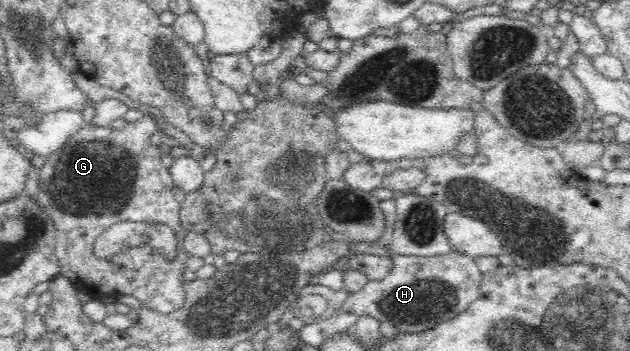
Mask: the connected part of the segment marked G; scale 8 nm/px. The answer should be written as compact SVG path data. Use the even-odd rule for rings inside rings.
M144 115L139 122L127 124L122 130L98 128L86 123L60 151L46 158L46 163L38 169L39 181L33 192L57 229L55 252L60 274L68 278L78 292L86 293L96 300L105 296L133 297L152 311L169 314L179 310L186 299L183 283L187 281L184 270L189 256L184 250L187 232L180 223L185 193L176 189L170 172L161 164L161 152L157 146L151 145L150 138L156 134L157 129L159 127L153 118ZM127 221L169 225L176 236L175 258L167 258L166 254L149 245L123 249L110 258L97 256L94 253L95 241L114 224Z

